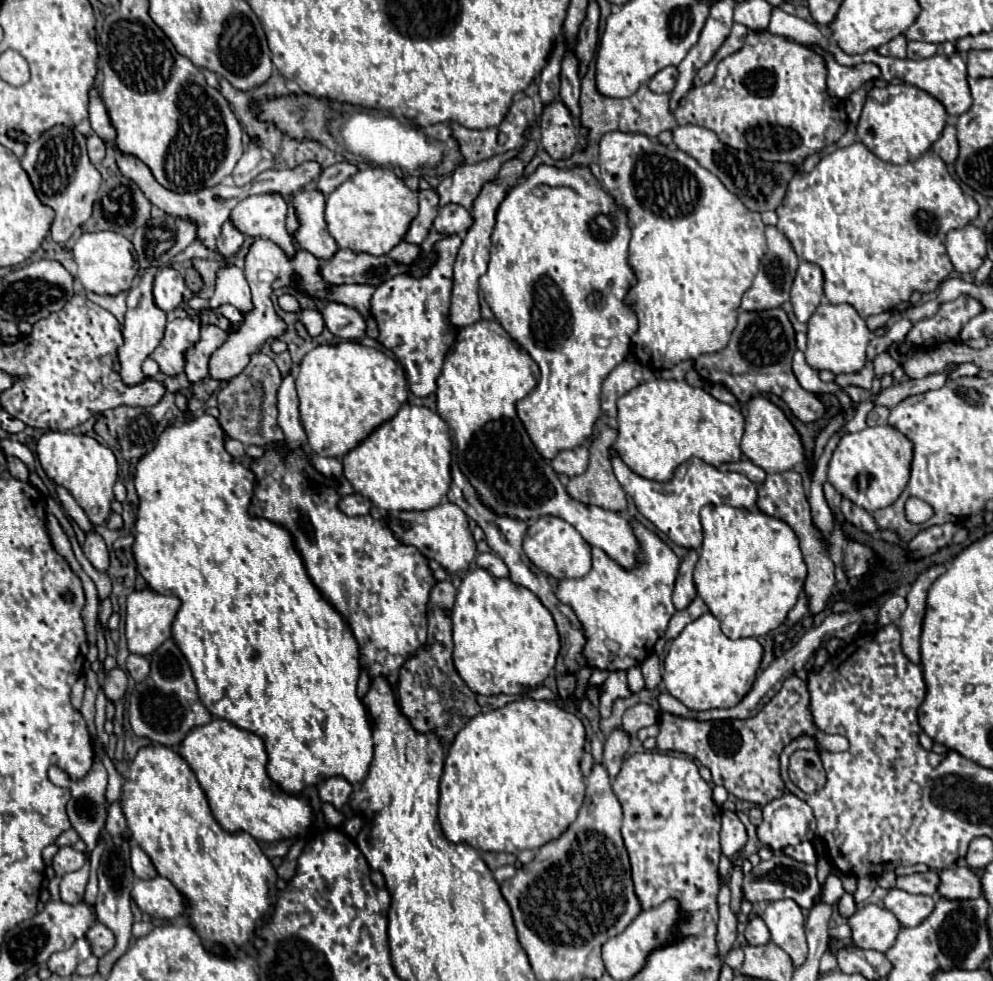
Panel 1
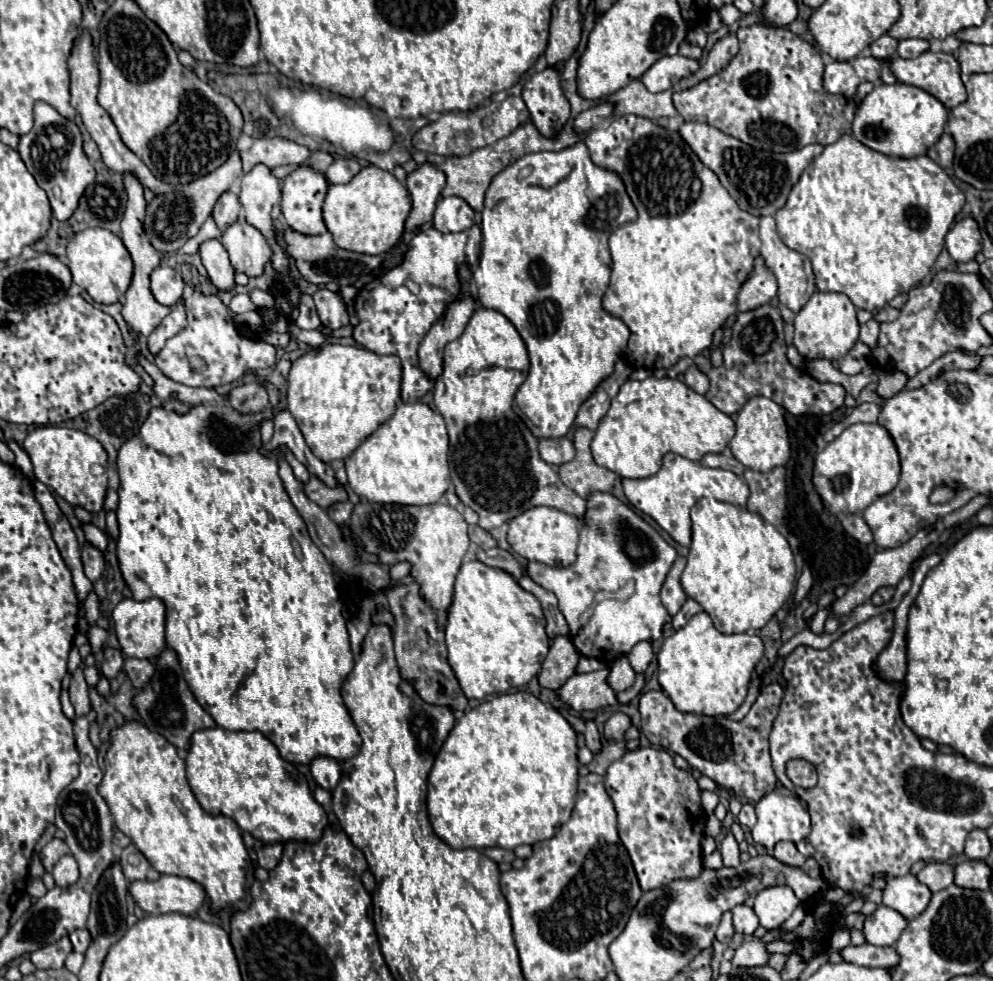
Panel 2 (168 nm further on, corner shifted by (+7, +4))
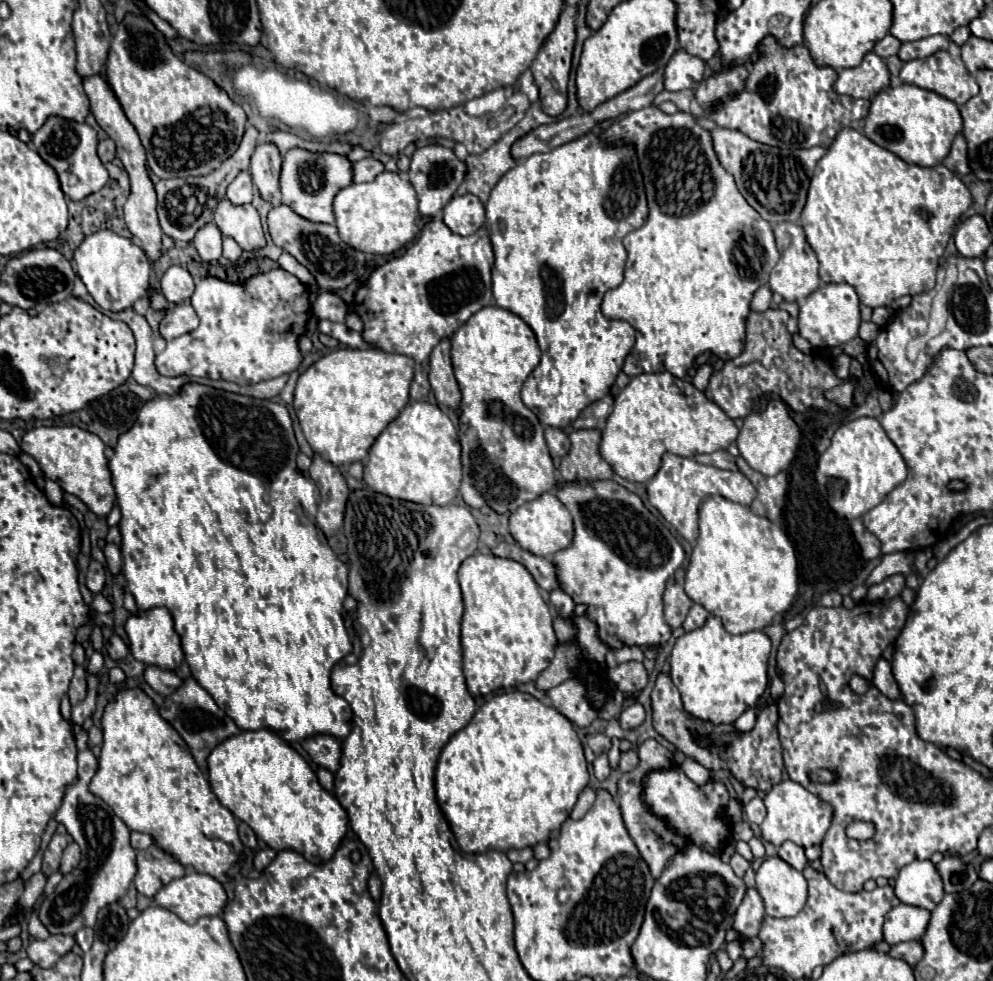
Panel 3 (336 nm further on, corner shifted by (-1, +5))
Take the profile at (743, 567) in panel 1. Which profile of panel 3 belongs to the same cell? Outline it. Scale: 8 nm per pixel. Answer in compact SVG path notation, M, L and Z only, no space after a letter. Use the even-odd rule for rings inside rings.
M708 496L700 510L700 534L688 560L686 594L692 602L704 606L710 614L718 616L730 634L744 634L762 630L776 614L782 614L792 604L798 592L798 564L796 554L784 530L768 518L756 516L748 506L726 500L724 496Z

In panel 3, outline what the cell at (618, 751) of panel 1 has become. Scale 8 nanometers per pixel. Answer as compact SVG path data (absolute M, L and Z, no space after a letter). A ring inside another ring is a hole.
M634 702L628 708L624 708L624 712L620 716L620 726L626 728L626 730L628 728L636 728L636 726L640 726L644 722L644 718L646 718L646 712L644 712L642 704Z

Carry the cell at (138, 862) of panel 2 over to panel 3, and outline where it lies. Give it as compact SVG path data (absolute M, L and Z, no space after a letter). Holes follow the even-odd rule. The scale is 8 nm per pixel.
M156 844L146 850L138 850L136 862L138 862L138 872L134 884L138 892L148 898L154 898L162 886L186 874L186 868L172 854L164 852Z

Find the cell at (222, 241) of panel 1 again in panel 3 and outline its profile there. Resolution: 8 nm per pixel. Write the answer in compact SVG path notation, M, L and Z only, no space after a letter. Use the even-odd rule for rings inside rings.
M242 170L242 172L232 180L232 184L230 184L228 190L226 190L226 196L230 198L232 204L246 204L246 202L252 202L254 184L252 184L250 170Z

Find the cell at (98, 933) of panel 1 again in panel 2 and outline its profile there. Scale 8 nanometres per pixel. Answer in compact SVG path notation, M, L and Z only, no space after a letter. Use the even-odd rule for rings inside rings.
M76 929L76 931L72 931L72 933L70 933L70 941L72 941L72 945L74 945L74 951L84 953L84 951L88 949L88 945L90 945L92 937L90 937L88 929Z

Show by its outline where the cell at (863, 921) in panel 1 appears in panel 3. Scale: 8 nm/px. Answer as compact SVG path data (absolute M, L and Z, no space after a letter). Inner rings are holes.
M898 904L892 908L884 922L884 940L888 944L900 944L908 940L920 940L926 932L930 912L910 904Z

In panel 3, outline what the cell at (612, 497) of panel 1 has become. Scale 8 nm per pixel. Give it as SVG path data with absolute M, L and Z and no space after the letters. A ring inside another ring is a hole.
M572 430L568 434L572 446L560 462L560 472L566 482L574 480L608 480L612 478L610 464L600 456L600 430Z

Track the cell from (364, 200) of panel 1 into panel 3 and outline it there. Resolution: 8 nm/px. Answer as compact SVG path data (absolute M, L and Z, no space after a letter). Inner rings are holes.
M382 172L372 182L350 184L340 190L334 198L334 214L340 238L348 246L368 254L392 254L408 244L418 232L416 190L396 172Z

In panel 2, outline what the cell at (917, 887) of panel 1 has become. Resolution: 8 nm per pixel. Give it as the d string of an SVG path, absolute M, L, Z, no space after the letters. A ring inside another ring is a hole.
M926 863L926 867L916 875L920 883L924 883L932 893L954 883L952 865L948 863Z

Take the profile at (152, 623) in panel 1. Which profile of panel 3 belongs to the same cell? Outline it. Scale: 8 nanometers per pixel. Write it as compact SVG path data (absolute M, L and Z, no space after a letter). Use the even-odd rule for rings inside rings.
M152 608L148 612L140 612L138 616L130 616L126 622L126 634L130 640L130 652L134 658L146 666L156 666L160 670L176 670L182 660L182 642L174 630L174 620L166 608Z

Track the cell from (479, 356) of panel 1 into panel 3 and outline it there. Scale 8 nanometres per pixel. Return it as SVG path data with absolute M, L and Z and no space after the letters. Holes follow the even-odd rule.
M484 306L472 314L450 338L454 376L462 390L460 444L462 444L462 496L472 508L488 504L504 514L524 502L554 490L554 464L536 414L524 406L520 390L540 362L540 348L532 328L510 310Z

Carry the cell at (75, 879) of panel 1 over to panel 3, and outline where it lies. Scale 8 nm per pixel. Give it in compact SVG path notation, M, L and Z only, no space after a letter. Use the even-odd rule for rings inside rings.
M70 842L64 850L64 856L62 856L62 866L60 866L60 872L66 874L70 872L72 868L76 868L76 864L80 862L80 848L76 842Z

